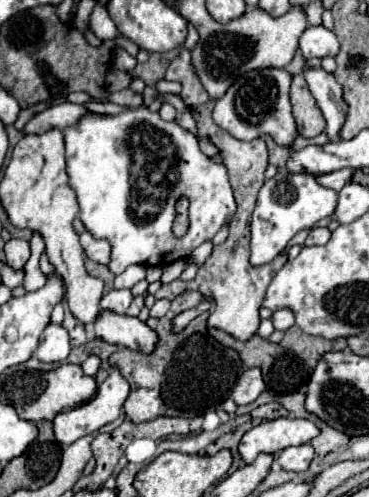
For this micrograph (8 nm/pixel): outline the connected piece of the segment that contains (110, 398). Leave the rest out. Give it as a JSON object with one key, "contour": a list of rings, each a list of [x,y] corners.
{"contour":[[[113,369],[113,371],[109,373],[109,377],[99,385],[97,393],[95,393],[87,403],[77,405],[77,407],[67,409],[67,411],[61,411],[61,413],[53,419],[57,441],[59,441],[61,445],[71,445],[71,443],[77,441],[79,437],[89,435],[89,433],[101,429],[103,425],[115,421],[115,419],[119,417],[119,413],[121,413],[121,407],[123,407],[127,395],[129,395],[129,383],[121,377],[121,373],[119,373],[117,369]]]}

